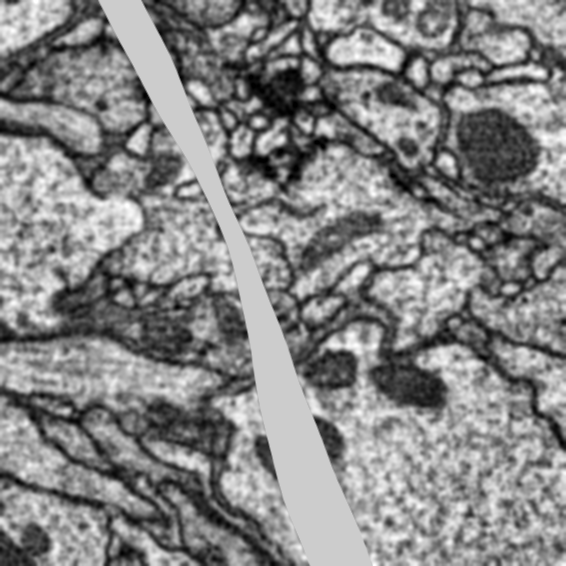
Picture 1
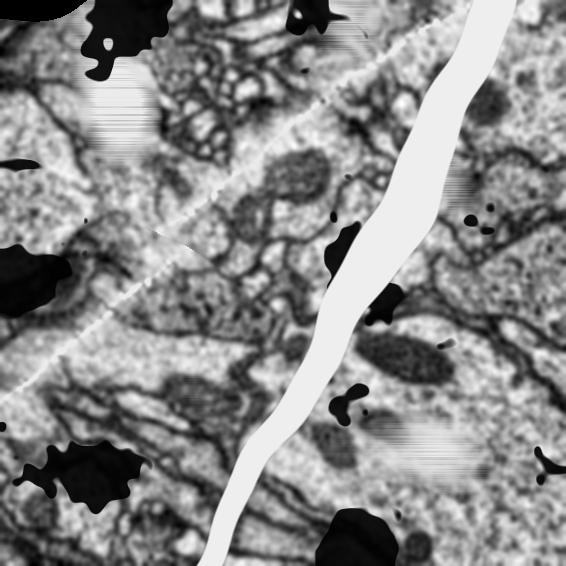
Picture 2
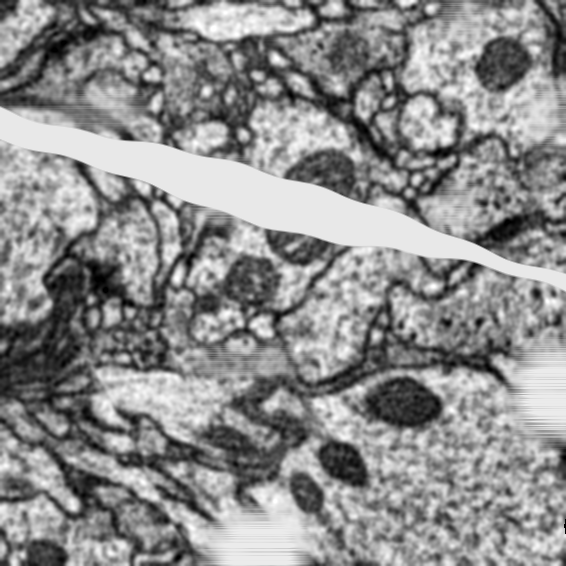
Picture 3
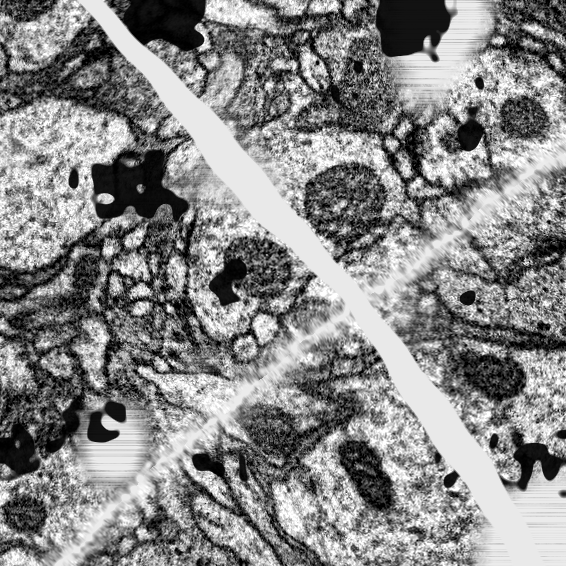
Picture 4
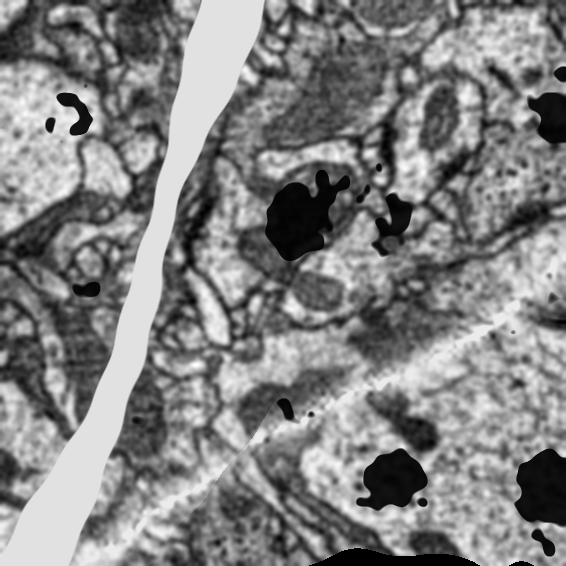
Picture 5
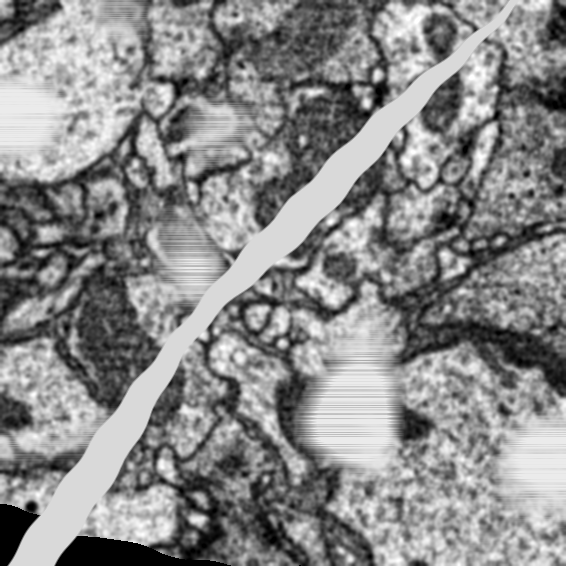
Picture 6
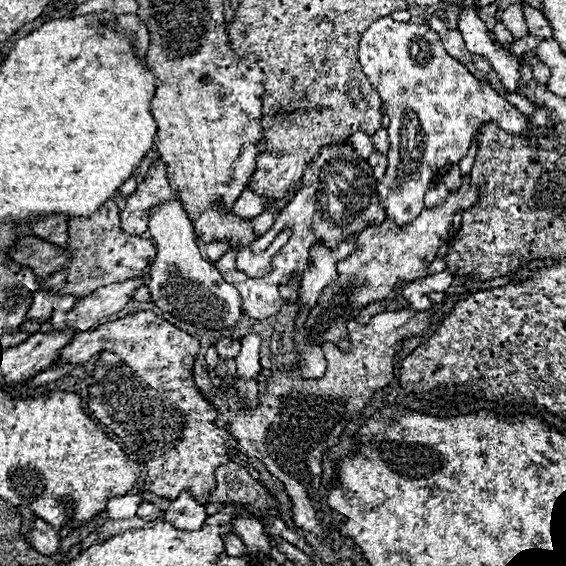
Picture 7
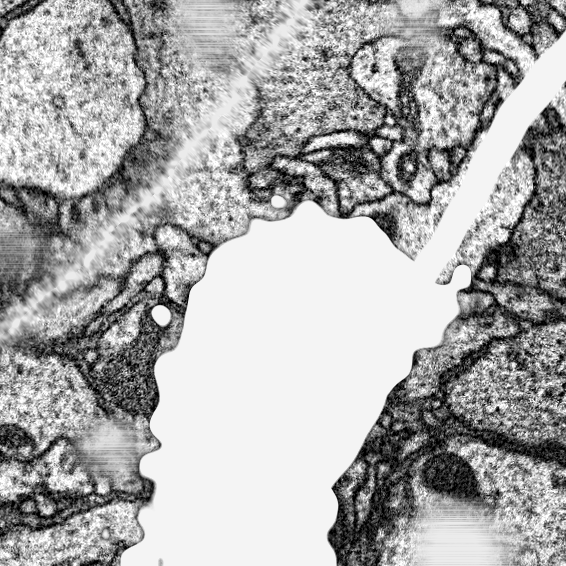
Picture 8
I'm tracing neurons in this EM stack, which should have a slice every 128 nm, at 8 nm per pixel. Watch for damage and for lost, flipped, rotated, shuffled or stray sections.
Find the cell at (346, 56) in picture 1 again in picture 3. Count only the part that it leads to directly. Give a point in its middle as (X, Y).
(225, 21)

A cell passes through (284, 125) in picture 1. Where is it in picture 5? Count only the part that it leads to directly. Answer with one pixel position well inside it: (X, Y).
(137, 155)

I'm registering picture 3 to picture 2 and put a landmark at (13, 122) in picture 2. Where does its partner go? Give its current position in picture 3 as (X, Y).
(24, 170)

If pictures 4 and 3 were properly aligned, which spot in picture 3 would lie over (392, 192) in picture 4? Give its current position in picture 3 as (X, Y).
(366, 167)

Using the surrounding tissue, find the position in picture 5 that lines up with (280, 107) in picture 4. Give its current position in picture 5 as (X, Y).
(245, 114)

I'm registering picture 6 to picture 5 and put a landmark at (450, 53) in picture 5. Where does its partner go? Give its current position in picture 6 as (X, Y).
(454, 2)

